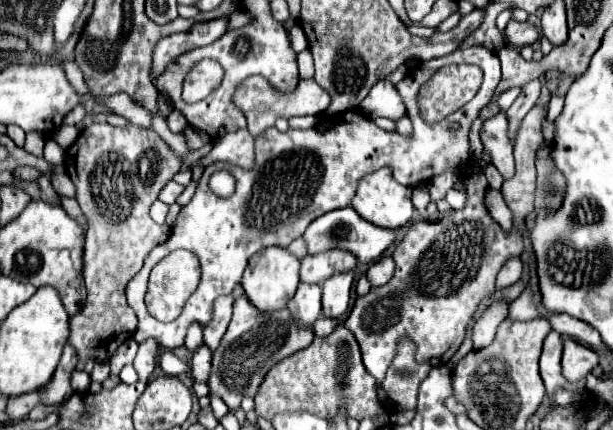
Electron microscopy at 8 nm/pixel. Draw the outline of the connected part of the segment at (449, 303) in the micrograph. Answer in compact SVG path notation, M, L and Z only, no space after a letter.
M467 191L467 195L469 199L465 209L453 211L441 221L419 221L409 227L407 235L403 237L405 241L401 241L393 251L395 273L391 281L383 287L373 287L365 297L359 297L349 319L345 321L347 329L353 331L361 347L363 365L379 383L385 379L385 373L395 359L395 345L399 337L409 337L417 345L417 363L429 363L433 367L441 365L447 359L447 351L451 359L465 339L465 329L479 301L495 291L495 277L503 263L513 255L521 255L523 239L515 229L511 231L511 235L505 235L501 231L501 227L483 207L483 191Z

